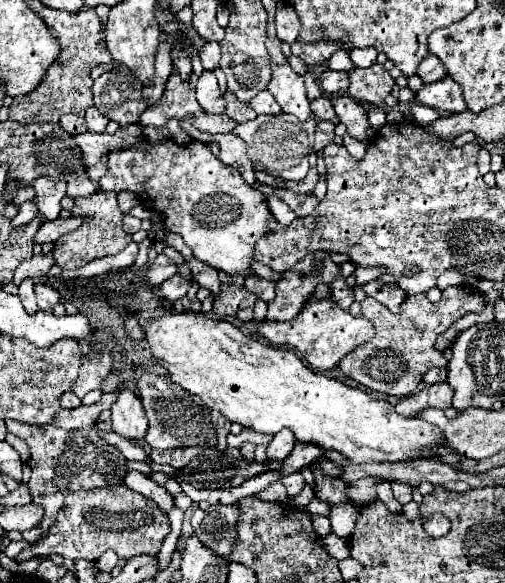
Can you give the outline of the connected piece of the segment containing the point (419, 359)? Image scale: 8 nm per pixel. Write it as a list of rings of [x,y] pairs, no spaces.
[[[449,286],[443,290],[441,302],[433,304],[427,300],[425,294],[413,294],[407,296],[401,304],[401,312],[393,314],[387,306],[379,304],[371,296],[367,296],[361,302],[361,314],[373,322],[377,328],[377,334],[357,346],[353,352],[349,352],[341,362],[339,368],[345,376],[357,380],[369,390],[377,390],[389,396],[409,396],[419,390],[419,384],[423,382],[423,376],[431,368],[447,368],[449,364],[449,352],[435,348],[437,336],[447,332],[453,322],[457,322],[461,316],[469,312],[483,312],[485,300],[477,288],[471,286],[471,292],[459,286]]]

